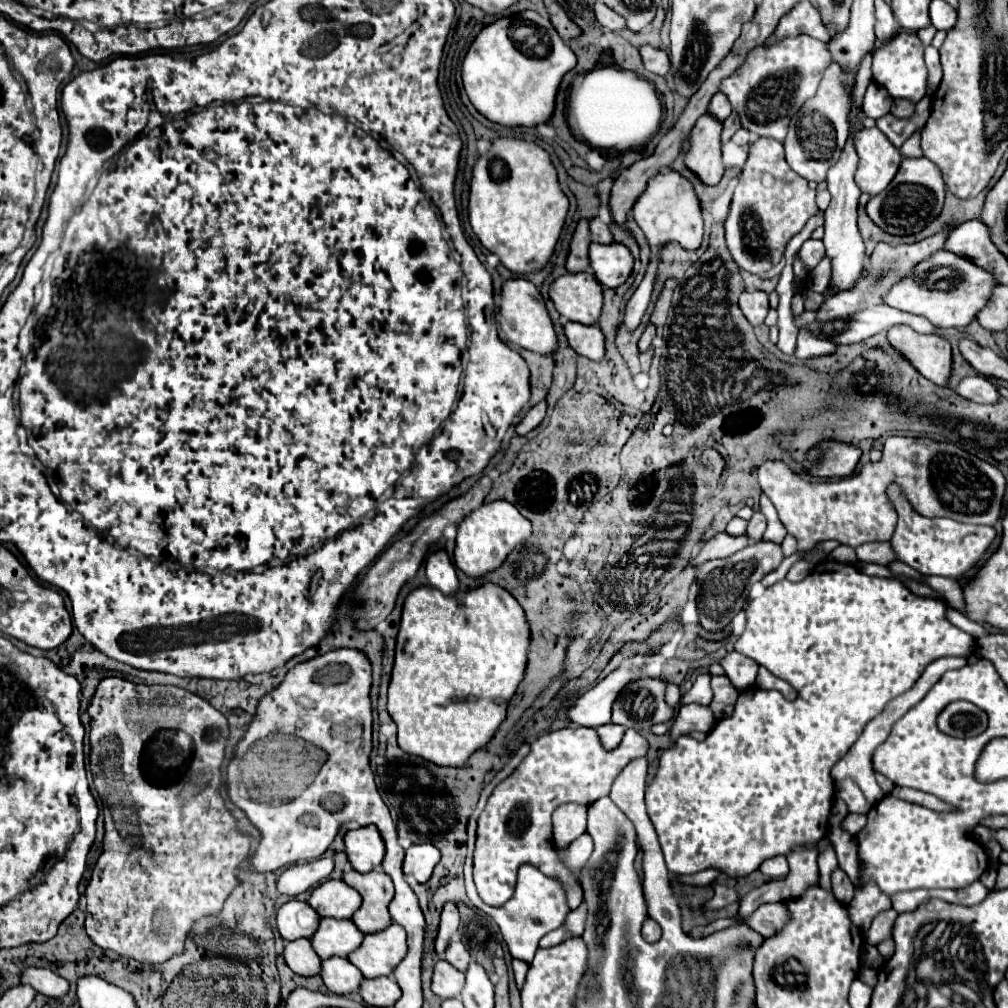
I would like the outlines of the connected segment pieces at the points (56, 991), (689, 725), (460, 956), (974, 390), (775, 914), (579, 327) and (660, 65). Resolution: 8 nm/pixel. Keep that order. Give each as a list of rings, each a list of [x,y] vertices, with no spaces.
[[[54,972],[22,976],[22,984],[30,984],[38,994],[44,994],[50,998],[60,998],[68,992],[68,982]]]
[[[688,704],[678,710],[678,718],[674,720],[672,730],[700,730],[710,732],[714,726],[714,712],[702,704]]]
[[[450,942],[448,948],[446,948],[446,960],[458,968],[460,972],[464,972],[470,964],[470,954],[466,950],[466,946],[462,942]]]
[[[968,376],[968,378],[960,380],[960,384],[956,386],[954,392],[960,394],[962,398],[978,402],[978,404],[994,404],[1000,400],[996,386],[982,376]]]
[[[782,902],[776,904],[764,904],[760,906],[756,912],[752,912],[744,924],[752,930],[756,930],[758,934],[762,934],[764,938],[768,938],[770,934],[778,932],[788,920],[788,910]]]
[[[566,320],[564,334],[568,338],[568,344],[572,344],[572,350],[576,350],[576,354],[586,356],[590,360],[604,358],[604,336],[596,324],[584,326],[584,324]]]
[[[642,44],[638,50],[642,54],[646,70],[650,70],[654,74],[660,74],[660,76],[664,76],[670,70],[670,60],[668,60],[668,54],[664,50],[652,48],[648,44]]]

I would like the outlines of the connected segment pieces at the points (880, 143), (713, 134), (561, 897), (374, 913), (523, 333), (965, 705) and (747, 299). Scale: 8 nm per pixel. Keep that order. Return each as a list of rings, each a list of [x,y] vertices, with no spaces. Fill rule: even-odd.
[[[862,128],[854,138],[858,154],[856,184],[862,192],[876,196],[896,176],[902,162],[902,154],[878,128]]]
[[[704,114],[690,132],[690,148],[684,156],[684,164],[706,186],[716,186],[724,174],[720,132],[722,124],[710,114]]]
[[[476,810],[472,816],[470,816],[470,822],[468,822],[468,856],[466,856],[466,864],[464,864],[464,878],[466,878],[466,892],[468,892],[468,898],[470,902],[484,910],[488,916],[492,916],[492,920],[498,924],[500,932],[502,932],[502,938],[504,942],[508,944],[508,950],[512,954],[512,958],[518,958],[526,964],[532,964],[532,958],[534,958],[534,952],[538,948],[538,942],[542,936],[546,936],[548,932],[556,930],[562,926],[566,914],[570,912],[568,906],[566,906],[566,894],[560,886],[560,882],[544,876],[540,870],[536,870],[534,866],[522,866],[520,868],[520,874],[518,874],[518,886],[516,886],[516,892],[514,896],[508,900],[502,908],[494,908],[494,906],[488,906],[480,900],[478,892],[476,892],[476,886],[472,882],[472,852],[474,852],[474,838],[476,838],[476,818],[478,818],[480,810]]]
[[[350,870],[344,872],[342,880],[346,880],[346,884],[362,896],[362,906],[352,916],[352,922],[360,932],[372,934],[392,924],[388,904],[394,898],[394,886],[384,870],[372,870],[368,874]]]
[[[510,278],[502,284],[500,296],[502,296],[500,326],[506,332],[508,342],[512,342],[520,348],[526,348],[530,352],[550,356],[552,350],[556,348],[556,332],[554,332],[554,324],[546,312],[546,306],[544,306],[544,300],[542,300],[538,288],[526,278]]]
[[[952,702],[938,716],[938,728],[950,736],[978,736],[987,726],[987,714],[970,702]]]
[[[742,292],[740,294],[740,302],[738,302],[740,310],[744,312],[744,316],[748,318],[748,322],[752,326],[758,326],[764,322],[766,314],[768,314],[768,294],[766,292]]]

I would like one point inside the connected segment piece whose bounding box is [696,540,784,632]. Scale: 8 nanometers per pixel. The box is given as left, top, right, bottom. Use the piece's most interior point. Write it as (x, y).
(723, 585)

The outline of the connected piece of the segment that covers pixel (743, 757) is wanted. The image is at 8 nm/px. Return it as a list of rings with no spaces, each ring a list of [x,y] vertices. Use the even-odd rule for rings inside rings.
[[[838,564],[836,570],[812,572],[802,582],[790,582],[790,580],[776,582],[760,598],[748,604],[746,620],[748,620],[748,626],[742,632],[742,636],[736,640],[734,650],[756,660],[760,666],[764,666],[774,676],[786,680],[798,692],[798,698],[790,702],[780,692],[748,688],[746,692],[740,692],[736,706],[734,706],[734,714],[730,714],[728,718],[720,718],[716,726],[712,728],[712,732],[702,742],[690,736],[680,736],[668,750],[662,752],[658,772],[654,780],[646,786],[646,808],[658,832],[658,840],[660,840],[660,846],[666,858],[666,866],[672,874],[696,874],[700,870],[716,868],[730,878],[744,878],[756,872],[764,860],[774,858],[778,854],[788,854],[798,844],[810,844],[810,842],[818,842],[818,838],[824,838],[828,832],[828,816],[830,816],[832,798],[834,798],[834,782],[830,778],[830,768],[858,740],[864,726],[876,714],[880,714],[880,710],[884,710],[886,702],[890,702],[894,696],[904,694],[906,690],[910,690],[912,684],[916,684],[916,680],[920,678],[920,674],[930,662],[934,662],[940,656],[970,656],[974,654],[974,646],[976,646],[970,634],[962,632],[960,628],[948,622],[944,602],[938,602],[932,598],[918,598],[910,594],[910,590],[898,580],[866,576],[858,572],[854,566],[842,566],[842,564]]]

